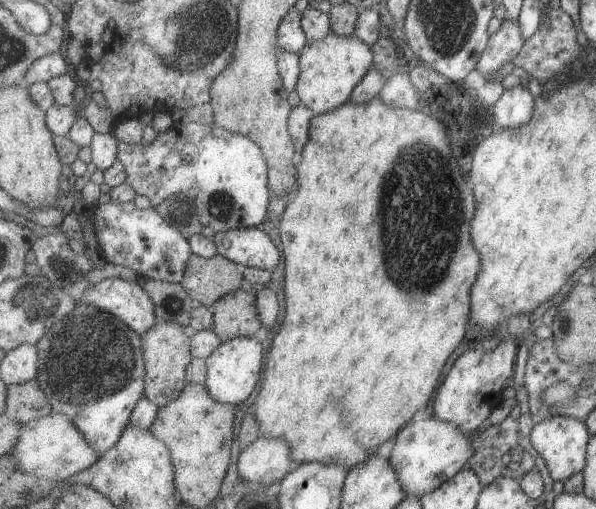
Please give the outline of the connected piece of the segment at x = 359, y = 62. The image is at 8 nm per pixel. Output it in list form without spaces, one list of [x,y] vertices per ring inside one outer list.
[[[335,32],[321,40],[310,40],[301,52],[302,75],[297,91],[302,104],[312,108],[317,115],[328,113],[352,100],[361,81],[374,68],[373,48],[357,34],[341,36]]]

